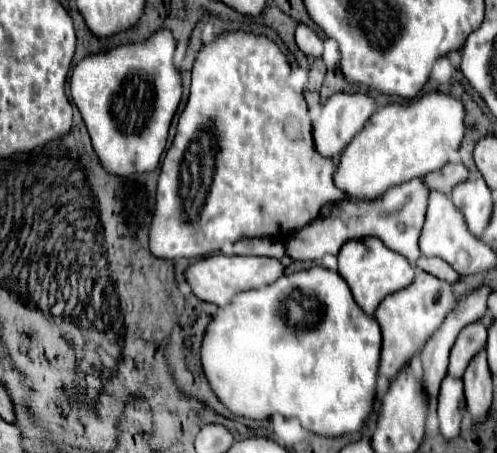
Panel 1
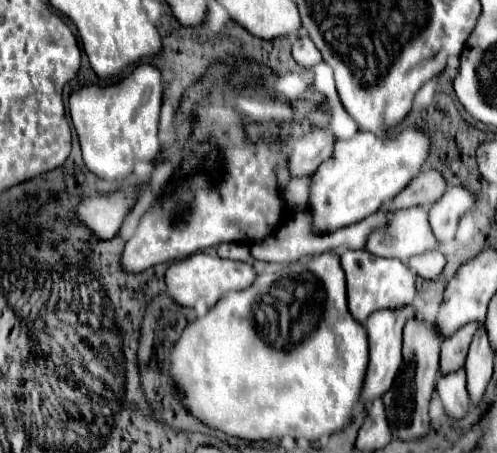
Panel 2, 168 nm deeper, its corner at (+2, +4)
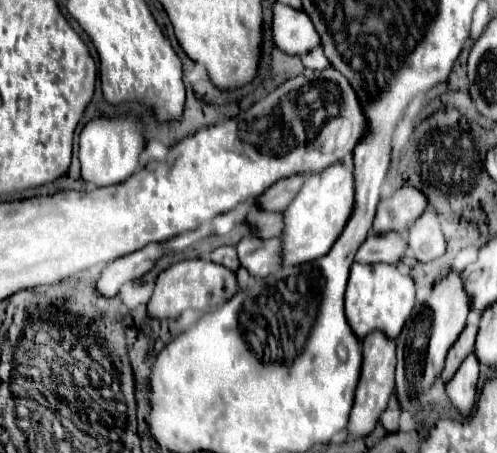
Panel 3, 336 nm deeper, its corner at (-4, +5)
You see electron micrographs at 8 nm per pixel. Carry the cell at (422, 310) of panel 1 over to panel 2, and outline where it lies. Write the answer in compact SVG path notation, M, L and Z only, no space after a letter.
M404 305L398 309L380 309L366 319L364 327L368 331L368 341L370 341L370 363L362 389L362 401L372 401L384 395L384 391L388 391L388 387L392 385L392 379L396 377L396 371L400 369L402 363L402 329L406 321L412 317L414 317L414 305Z

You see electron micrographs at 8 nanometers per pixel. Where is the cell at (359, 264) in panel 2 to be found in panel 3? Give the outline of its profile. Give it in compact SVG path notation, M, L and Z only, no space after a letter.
M352 264L348 288L346 288L346 302L344 312L352 332L364 340L374 330L386 334L386 338L396 338L414 308L414 282L410 276L398 272L392 264L378 264L378 266L358 266Z

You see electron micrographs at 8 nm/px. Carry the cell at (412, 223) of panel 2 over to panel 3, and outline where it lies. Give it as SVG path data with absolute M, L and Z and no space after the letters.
M374 234L368 236L368 240L362 244L362 248L356 254L358 264L400 264L402 254L406 252L406 238L402 234L386 234L386 238L374 238Z

